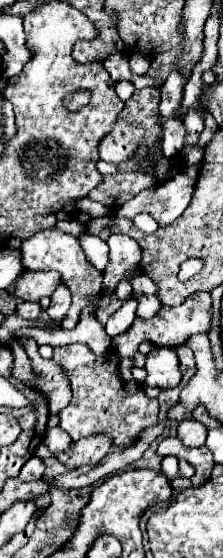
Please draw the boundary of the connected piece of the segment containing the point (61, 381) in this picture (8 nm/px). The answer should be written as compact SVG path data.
M17 338L17 342L25 348L31 360L31 368L37 376L35 386L51 396L51 402L49 402L51 416L57 416L59 410L63 410L71 402L71 384L67 380L67 374L55 360L41 358L41 354L37 352L39 344L33 338Z

